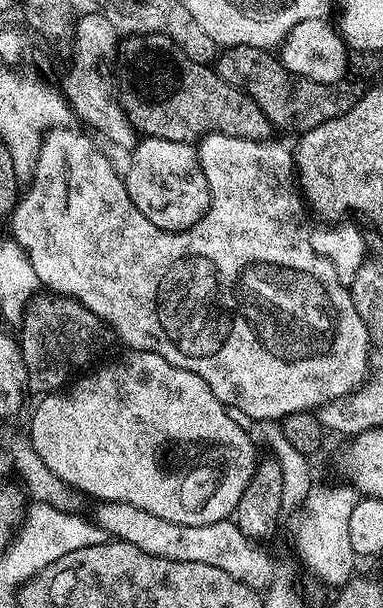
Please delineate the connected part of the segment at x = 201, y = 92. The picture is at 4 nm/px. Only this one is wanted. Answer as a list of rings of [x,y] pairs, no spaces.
[[[149,33],[120,38],[113,67],[114,63],[118,108],[140,136],[178,143],[191,143],[213,134],[272,138],[270,121],[244,91],[224,81],[214,66],[185,58],[182,49],[169,37]]]

